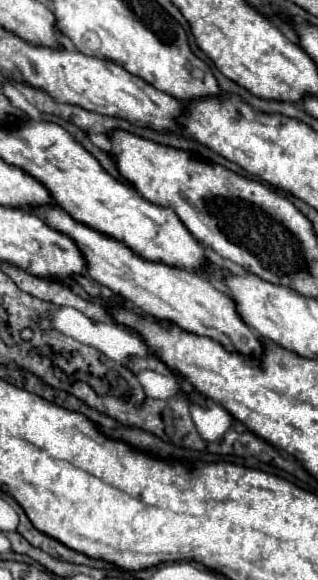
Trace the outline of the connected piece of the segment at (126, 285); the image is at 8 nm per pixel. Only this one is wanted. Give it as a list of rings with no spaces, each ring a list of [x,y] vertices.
[[[56,204],[36,206],[34,212],[40,214],[52,230],[62,232],[76,242],[76,246],[80,248],[80,252],[86,260],[86,274],[90,278],[94,278],[98,284],[110,288],[114,294],[124,296],[144,314],[160,318],[160,320],[170,320],[186,332],[218,340],[230,352],[240,352],[240,354],[256,356],[256,358],[262,356],[262,342],[260,342],[258,334],[242,322],[242,318],[236,312],[234,302],[226,294],[218,292],[206,278],[202,278],[196,272],[186,270],[186,268],[176,268],[176,266],[164,264],[164,262],[146,260],[146,258],[134,254],[126,244],[122,244],[98,230],[92,230],[86,224],[76,222],[66,210],[62,210]]]

